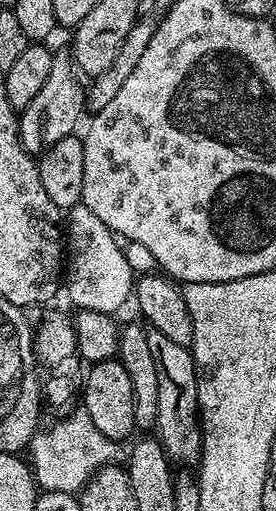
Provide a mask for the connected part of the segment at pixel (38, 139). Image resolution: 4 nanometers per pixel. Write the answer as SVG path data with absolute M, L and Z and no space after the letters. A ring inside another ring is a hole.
M56 52L53 56L53 67L41 92L18 114L19 138L25 151L32 155L41 155L53 143L72 136L85 114L85 85L75 68L74 60L66 52Z

